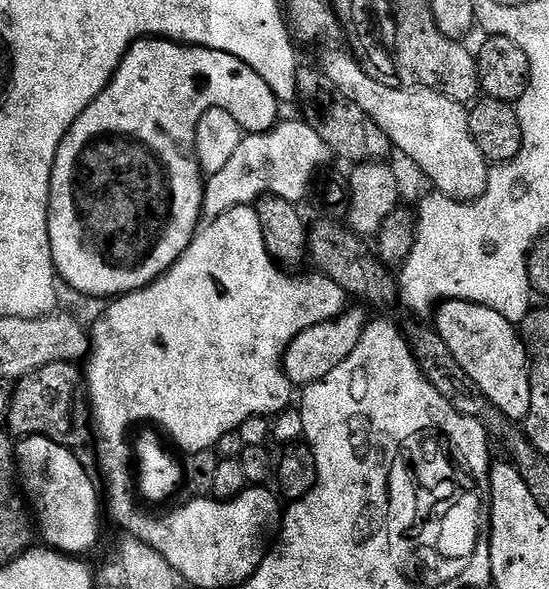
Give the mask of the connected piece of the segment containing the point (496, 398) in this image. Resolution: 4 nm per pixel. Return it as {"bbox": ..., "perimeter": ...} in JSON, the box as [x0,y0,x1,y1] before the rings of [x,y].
{"bbox":[433,300,531,414],"perimeter":[[[444,300],[433,316],[433,327],[449,346],[449,354],[457,358],[461,370],[486,394],[492,408],[504,414],[531,411],[531,369],[527,348],[516,325],[501,318],[497,310],[474,304],[468,300]]]}

